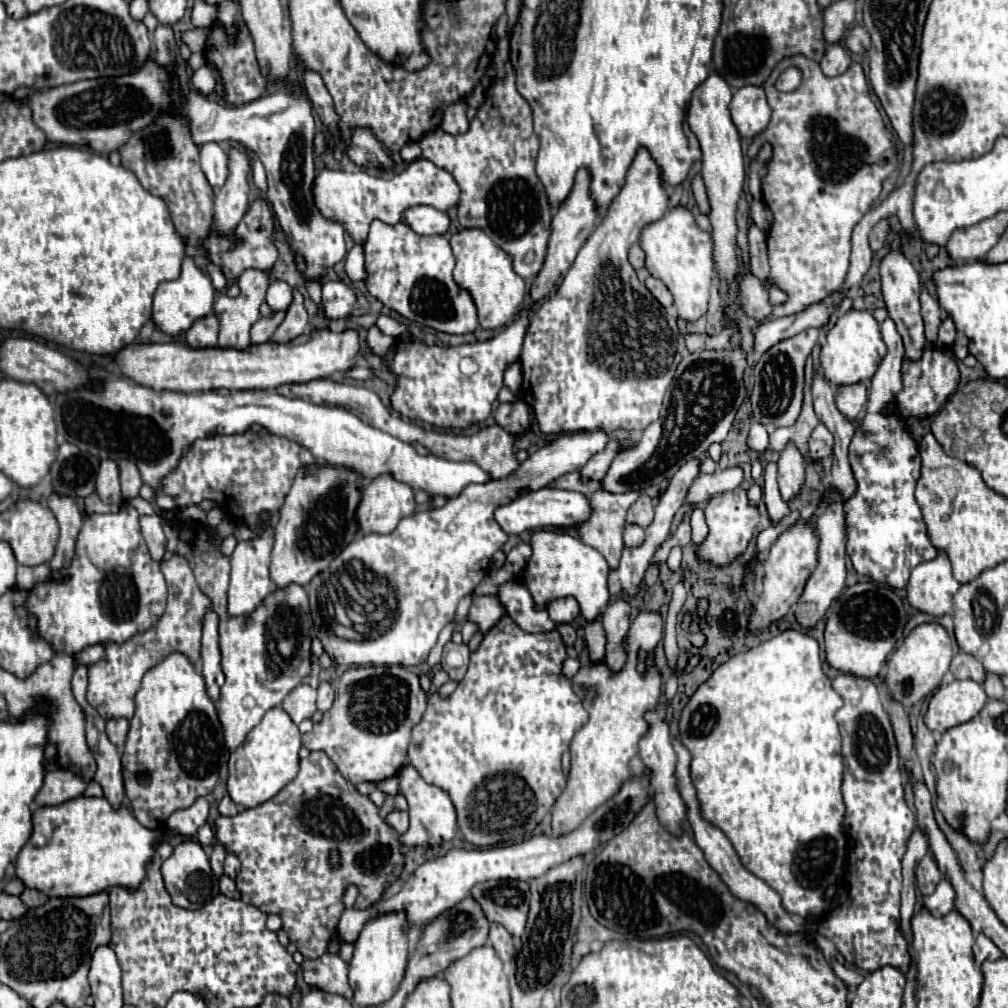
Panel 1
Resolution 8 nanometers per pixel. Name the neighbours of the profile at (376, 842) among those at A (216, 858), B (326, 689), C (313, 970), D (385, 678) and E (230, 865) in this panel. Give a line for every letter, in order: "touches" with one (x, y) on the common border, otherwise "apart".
A: touches (222, 845)
B: apart
C: touches (317, 957)
D: touches (335, 766)
E: touches (239, 860)

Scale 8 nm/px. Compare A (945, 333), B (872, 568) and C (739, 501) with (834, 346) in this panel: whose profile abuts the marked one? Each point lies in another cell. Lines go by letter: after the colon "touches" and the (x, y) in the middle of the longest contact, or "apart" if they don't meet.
A: apart
B: touches (885, 353)
C: apart

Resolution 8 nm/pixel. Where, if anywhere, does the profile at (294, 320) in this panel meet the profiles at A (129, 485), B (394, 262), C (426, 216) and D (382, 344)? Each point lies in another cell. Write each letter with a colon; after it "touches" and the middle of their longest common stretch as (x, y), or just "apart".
A: apart
B: apart
C: apart
D: apart

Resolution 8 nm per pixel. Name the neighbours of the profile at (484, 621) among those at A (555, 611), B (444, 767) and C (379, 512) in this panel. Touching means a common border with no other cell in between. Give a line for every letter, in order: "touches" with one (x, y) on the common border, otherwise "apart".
A: apart
B: touches (493, 625)
C: apart

